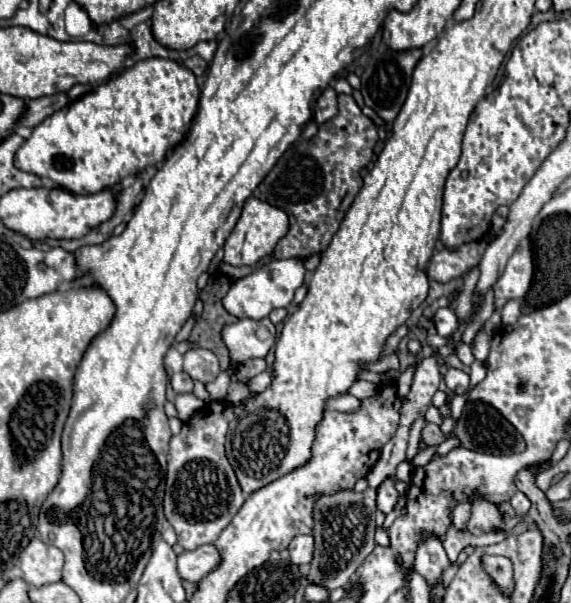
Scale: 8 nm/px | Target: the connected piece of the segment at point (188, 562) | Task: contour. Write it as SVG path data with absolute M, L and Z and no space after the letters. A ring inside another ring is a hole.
M201 545L193 551L183 551L177 557L177 571L181 579L189 583L199 583L209 571L213 571L213 567L217 567L219 559L221 557L215 545Z

